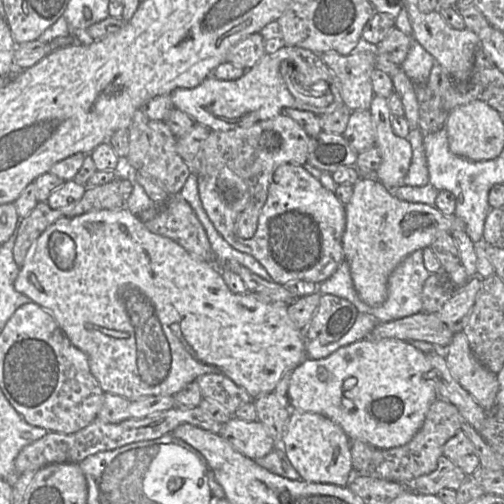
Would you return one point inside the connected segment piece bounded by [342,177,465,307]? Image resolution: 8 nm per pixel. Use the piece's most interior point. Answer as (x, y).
(381, 231)

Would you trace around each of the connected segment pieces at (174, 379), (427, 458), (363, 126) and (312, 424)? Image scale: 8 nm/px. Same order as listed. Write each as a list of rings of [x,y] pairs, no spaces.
[[[125,207],[95,210],[71,218],[61,218],[47,227],[28,249],[24,264],[20,267],[14,282],[14,288],[53,316],[71,343],[87,356],[91,373],[104,393],[130,400],[147,396],[173,396],[188,383],[207,373],[227,376],[255,399],[273,392],[281,377],[307,358],[303,332],[295,326],[288,315],[290,305],[279,301],[263,302],[250,293],[232,293],[223,280],[221,269],[212,263],[198,261],[175,241],[151,232],[139,217]]]
[[[436,399],[431,404],[422,427],[407,444],[391,449],[372,449],[371,465],[368,466],[366,477],[410,484],[414,479],[430,474],[437,468],[445,443],[461,431],[463,422],[454,405]]]
[[[351,111],[345,131],[342,133],[357,153],[375,145],[375,131],[369,111]]]
[[[291,410],[287,427],[278,444],[302,480],[344,487],[355,475],[350,442],[343,429],[329,418],[318,413]]]

